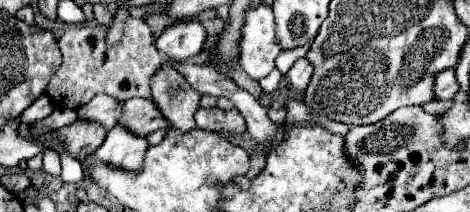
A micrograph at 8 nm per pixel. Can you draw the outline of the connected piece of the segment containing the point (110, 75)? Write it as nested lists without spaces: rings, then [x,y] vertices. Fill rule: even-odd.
[[[129,16],[123,40],[111,48],[105,44],[105,32],[107,28],[101,24],[81,28],[73,26],[59,38],[63,64],[53,74],[47,86],[47,94],[57,108],[77,110],[79,106],[87,104],[95,94],[107,94],[117,100],[129,100],[135,96],[151,98],[149,80],[153,78],[153,72],[161,68],[161,64],[169,62],[169,58],[161,56],[161,52],[157,52],[157,48],[153,46],[149,26],[141,18]]]

